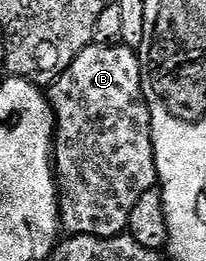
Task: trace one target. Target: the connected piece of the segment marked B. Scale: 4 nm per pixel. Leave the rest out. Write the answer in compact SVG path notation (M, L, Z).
M91 44L49 85L48 99L54 111L52 163L58 181L61 227L75 236L123 235L140 197L158 184L152 122L142 89L142 67L137 51L125 46Z

